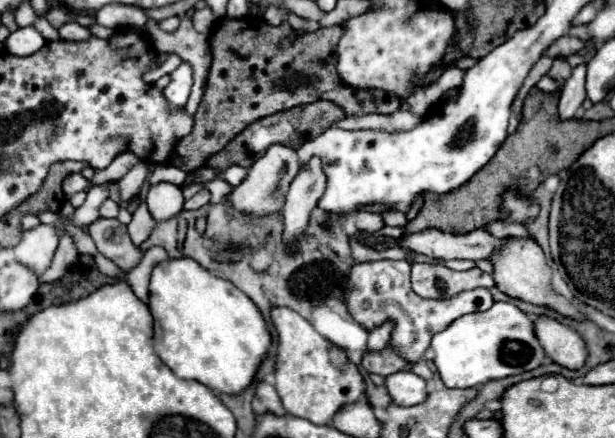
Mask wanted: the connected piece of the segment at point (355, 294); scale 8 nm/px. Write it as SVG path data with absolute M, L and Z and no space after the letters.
M384 259L384 261L358 263L352 267L352 273L348 277L346 303L352 317L366 329L374 329L384 321L394 321L390 345L408 363L416 363L422 357L422 353L430 347L434 333L440 333L454 319L466 313L490 309L490 305L494 305L494 299L488 289L464 291L452 299L422 299L410 289L410 263Z

